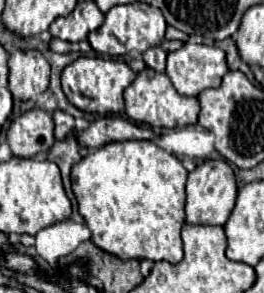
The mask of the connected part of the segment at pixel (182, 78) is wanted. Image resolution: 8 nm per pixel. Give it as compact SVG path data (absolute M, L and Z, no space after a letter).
M185 44L167 56L165 74L183 96L199 96L207 88L219 88L227 72L225 52L215 46Z

